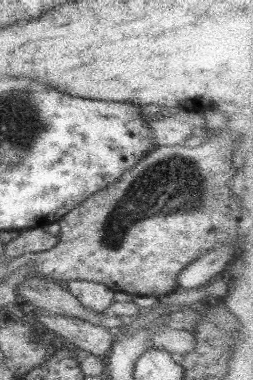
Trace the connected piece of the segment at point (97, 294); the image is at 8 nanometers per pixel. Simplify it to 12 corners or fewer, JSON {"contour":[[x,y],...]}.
{"contour":[[77,279],[66,290],[87,310],[104,313],[114,291]]}

